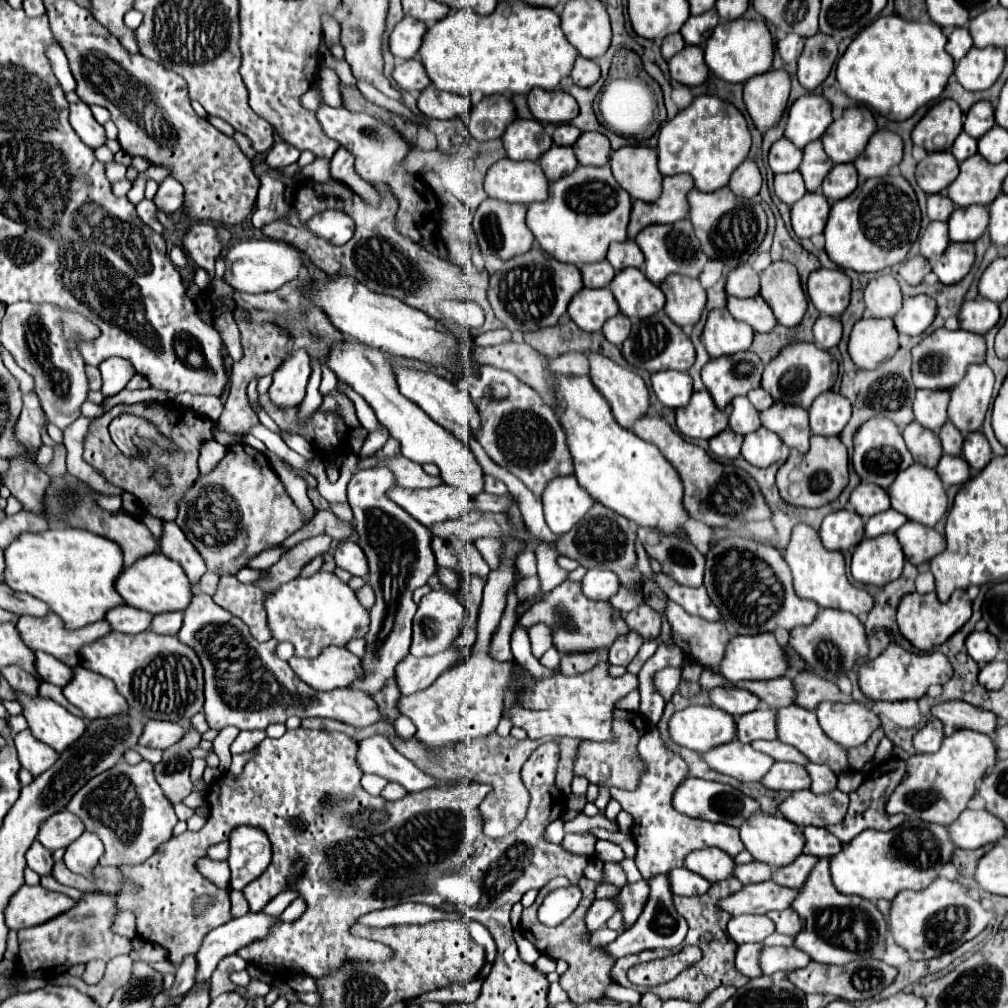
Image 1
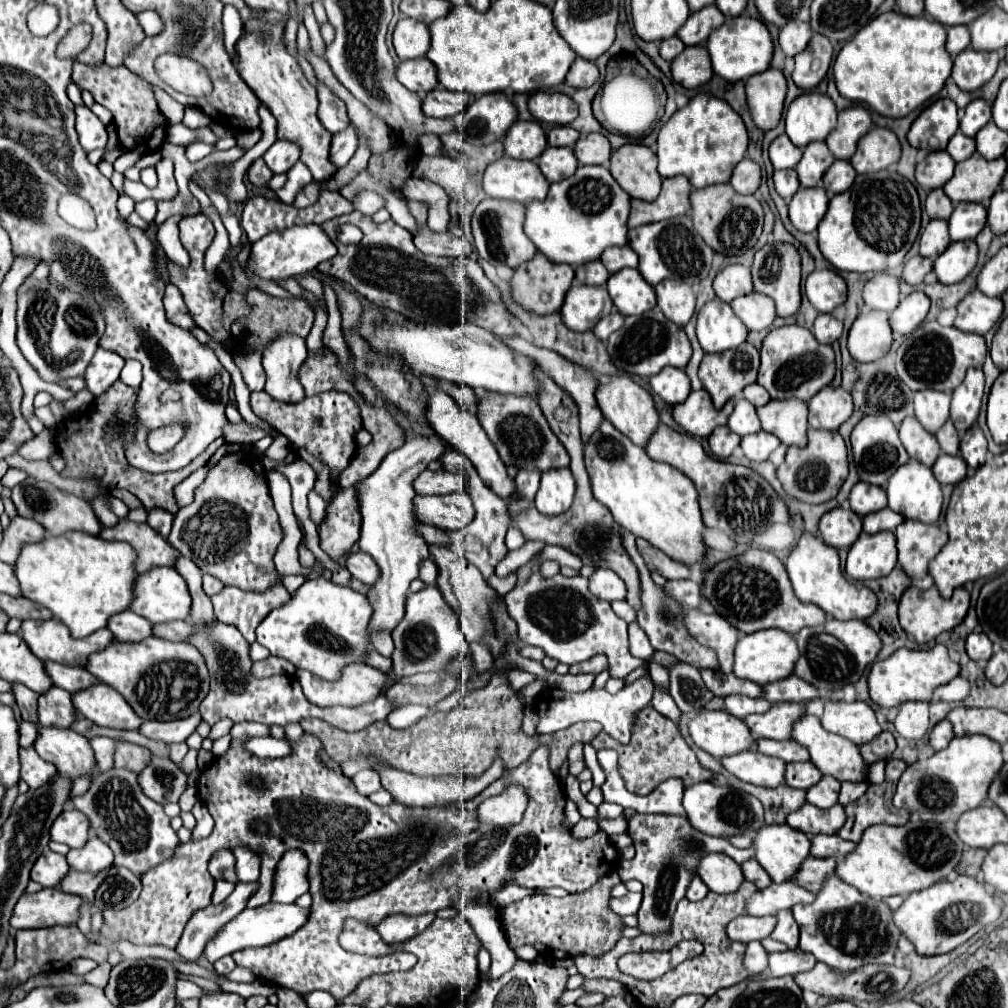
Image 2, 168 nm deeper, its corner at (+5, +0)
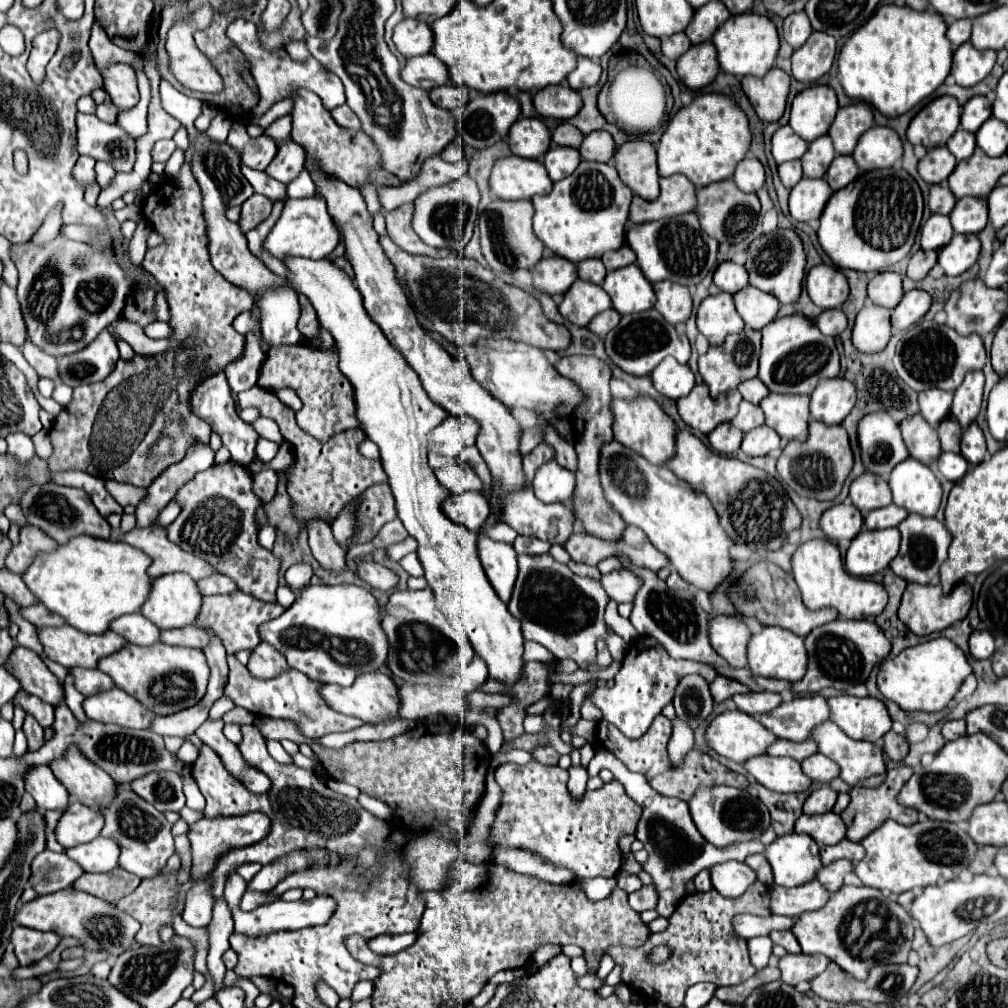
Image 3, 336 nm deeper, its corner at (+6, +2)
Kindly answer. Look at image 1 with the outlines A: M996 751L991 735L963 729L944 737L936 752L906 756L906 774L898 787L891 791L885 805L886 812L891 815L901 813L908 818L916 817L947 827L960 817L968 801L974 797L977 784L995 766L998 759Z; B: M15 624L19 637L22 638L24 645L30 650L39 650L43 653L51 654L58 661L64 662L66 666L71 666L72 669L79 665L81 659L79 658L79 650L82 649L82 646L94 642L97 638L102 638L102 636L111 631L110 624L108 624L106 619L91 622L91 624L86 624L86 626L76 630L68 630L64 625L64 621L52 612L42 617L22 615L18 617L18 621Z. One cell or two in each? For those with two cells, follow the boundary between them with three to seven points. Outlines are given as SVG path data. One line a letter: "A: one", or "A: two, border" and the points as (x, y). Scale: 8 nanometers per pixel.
A: one
B: one

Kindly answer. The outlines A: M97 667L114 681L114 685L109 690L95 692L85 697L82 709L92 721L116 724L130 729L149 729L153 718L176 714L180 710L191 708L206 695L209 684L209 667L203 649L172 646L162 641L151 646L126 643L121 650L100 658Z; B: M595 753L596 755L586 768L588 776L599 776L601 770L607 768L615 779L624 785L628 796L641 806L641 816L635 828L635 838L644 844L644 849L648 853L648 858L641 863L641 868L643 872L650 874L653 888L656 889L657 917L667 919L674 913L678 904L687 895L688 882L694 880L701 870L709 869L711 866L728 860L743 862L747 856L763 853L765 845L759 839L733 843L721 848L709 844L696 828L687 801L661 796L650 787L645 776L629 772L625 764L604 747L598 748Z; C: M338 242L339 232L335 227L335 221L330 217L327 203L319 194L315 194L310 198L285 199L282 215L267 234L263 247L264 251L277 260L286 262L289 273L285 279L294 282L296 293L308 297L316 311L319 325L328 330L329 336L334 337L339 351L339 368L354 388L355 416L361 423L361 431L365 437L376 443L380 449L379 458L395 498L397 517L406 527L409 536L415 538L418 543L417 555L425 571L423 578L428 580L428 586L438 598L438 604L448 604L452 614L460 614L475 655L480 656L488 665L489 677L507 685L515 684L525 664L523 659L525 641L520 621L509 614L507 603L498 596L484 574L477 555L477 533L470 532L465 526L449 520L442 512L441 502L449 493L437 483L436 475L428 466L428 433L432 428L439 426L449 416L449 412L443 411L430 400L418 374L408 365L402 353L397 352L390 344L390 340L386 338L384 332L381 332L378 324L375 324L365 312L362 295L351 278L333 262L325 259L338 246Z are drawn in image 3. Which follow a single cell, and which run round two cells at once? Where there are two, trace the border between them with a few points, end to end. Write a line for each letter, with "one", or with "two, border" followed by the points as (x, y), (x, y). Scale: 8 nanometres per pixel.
A: two, border (114, 685), (142, 703), (155, 716)
B: one
C: two, border (324, 259), (317, 260), (297, 257), (288, 258), (285, 261)

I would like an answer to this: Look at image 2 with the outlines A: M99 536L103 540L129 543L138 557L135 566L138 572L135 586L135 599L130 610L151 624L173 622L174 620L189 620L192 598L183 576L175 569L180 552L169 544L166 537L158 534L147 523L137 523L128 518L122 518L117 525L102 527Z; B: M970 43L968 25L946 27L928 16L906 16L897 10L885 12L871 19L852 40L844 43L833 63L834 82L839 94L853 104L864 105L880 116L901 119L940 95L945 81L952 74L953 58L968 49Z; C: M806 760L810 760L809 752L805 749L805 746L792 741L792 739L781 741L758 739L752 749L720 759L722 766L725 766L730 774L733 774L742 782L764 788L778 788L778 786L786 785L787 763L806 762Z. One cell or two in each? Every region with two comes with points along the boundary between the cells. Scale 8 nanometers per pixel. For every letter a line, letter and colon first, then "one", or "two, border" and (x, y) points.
A: two, border (173, 567), (156, 566), (138, 575)
B: two, border (946, 27), (945, 48), (953, 57)
C: two, border (752, 748), (767, 755), (780, 757), (788, 762)

